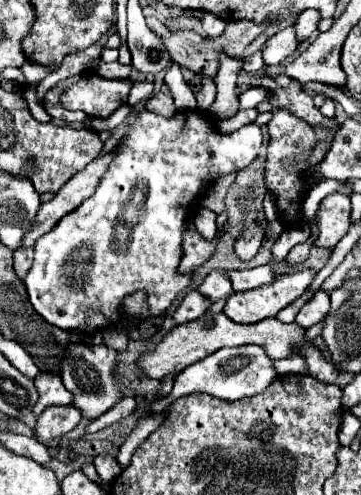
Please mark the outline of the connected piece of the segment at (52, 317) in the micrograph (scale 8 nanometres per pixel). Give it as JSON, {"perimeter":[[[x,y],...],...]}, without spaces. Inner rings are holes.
{"perimeter":[[[148,109],[140,111],[118,141],[116,157],[100,177],[94,195],[64,215],[50,233],[36,241],[36,257],[24,281],[32,307],[50,325],[64,331],[84,333],[94,333],[98,329],[122,323],[126,317],[124,299],[136,291],[146,295],[148,317],[166,313],[174,299],[192,281],[192,273],[178,273],[182,257],[182,233],[190,215],[194,215],[198,209],[198,203],[206,195],[208,187],[220,177],[248,167],[256,159],[260,145],[262,133],[258,125],[244,125],[226,135],[214,127],[214,117],[208,111],[178,111],[170,119]],[[68,263],[80,263],[80,279],[74,279],[66,271]]]}

